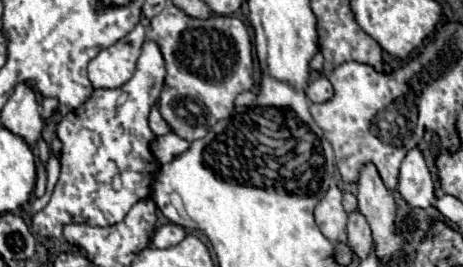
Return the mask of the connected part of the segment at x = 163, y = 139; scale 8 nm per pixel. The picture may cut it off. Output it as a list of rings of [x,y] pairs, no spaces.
[[[174,132],[156,138],[154,144],[152,144],[152,152],[154,152],[154,156],[156,156],[162,164],[174,160],[174,158],[180,156],[180,154],[184,154],[188,148],[190,148],[190,142],[184,140],[184,138],[180,138],[180,136],[174,134]]]

